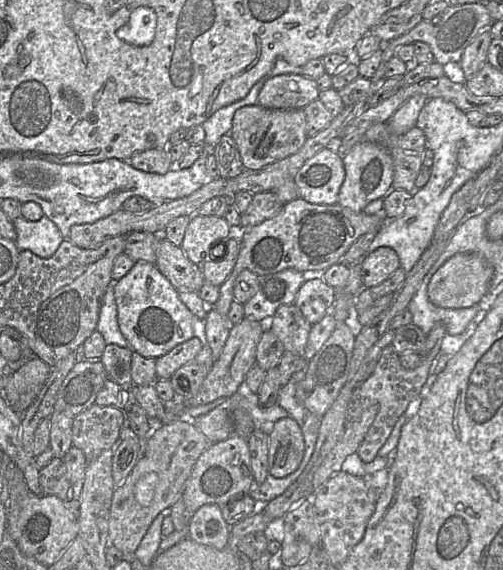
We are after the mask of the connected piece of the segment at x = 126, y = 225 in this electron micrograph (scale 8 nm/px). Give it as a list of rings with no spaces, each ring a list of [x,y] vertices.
[[[218,177],[209,181],[189,196],[165,202],[160,206],[153,206],[150,210],[142,213],[131,213],[120,209],[94,223],[73,225],[70,228],[70,235],[66,240],[69,240],[72,244],[83,249],[95,249],[109,238],[119,235],[128,235],[131,232],[149,232],[163,235],[165,227],[173,219],[185,215],[192,217],[207,201],[215,197],[224,196],[224,189],[227,181],[227,179]]]

